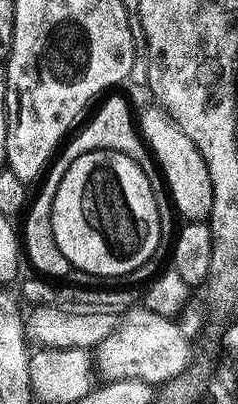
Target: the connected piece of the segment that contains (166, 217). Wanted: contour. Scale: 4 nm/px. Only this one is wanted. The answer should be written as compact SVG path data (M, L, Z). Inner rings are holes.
M107 96L89 114L85 124L63 144L54 160L50 162L37 186L37 188L39 187L38 194L35 197L33 194L32 200L27 204L24 216L21 218L23 221L22 225L20 221L20 249L25 260L26 257L30 260L30 265L34 268L31 270L35 274L46 279L71 276L72 270L68 259L64 259L64 251L60 251L60 247L56 247L56 235L52 235L52 203L56 199L56 187L60 183L60 179L64 179L64 171L68 171L68 167L72 167L72 163L76 163L76 159L80 159L80 155L88 155L88 151L97 149L120 151L124 155L128 155L128 159L132 159L132 163L136 163L136 167L140 167L140 171L144 171L144 176L147 177L148 183L152 187L152 196L156 198L156 215L160 215L160 243L156 243L156 251L152 251L152 255L148 255L148 259L144 263L140 263L140 267L136 267L136 271L128 271L128 275L120 278L123 286L142 287L163 272L164 266L167 264L168 254L171 252L172 242L176 236L176 224L174 225L176 214L174 205L170 201L170 193L166 190L166 180L162 177L162 170L158 168L158 162L154 160L150 150L146 147L146 142L142 140L142 134L136 124L136 113L130 110L130 105L124 98L109 97Z

